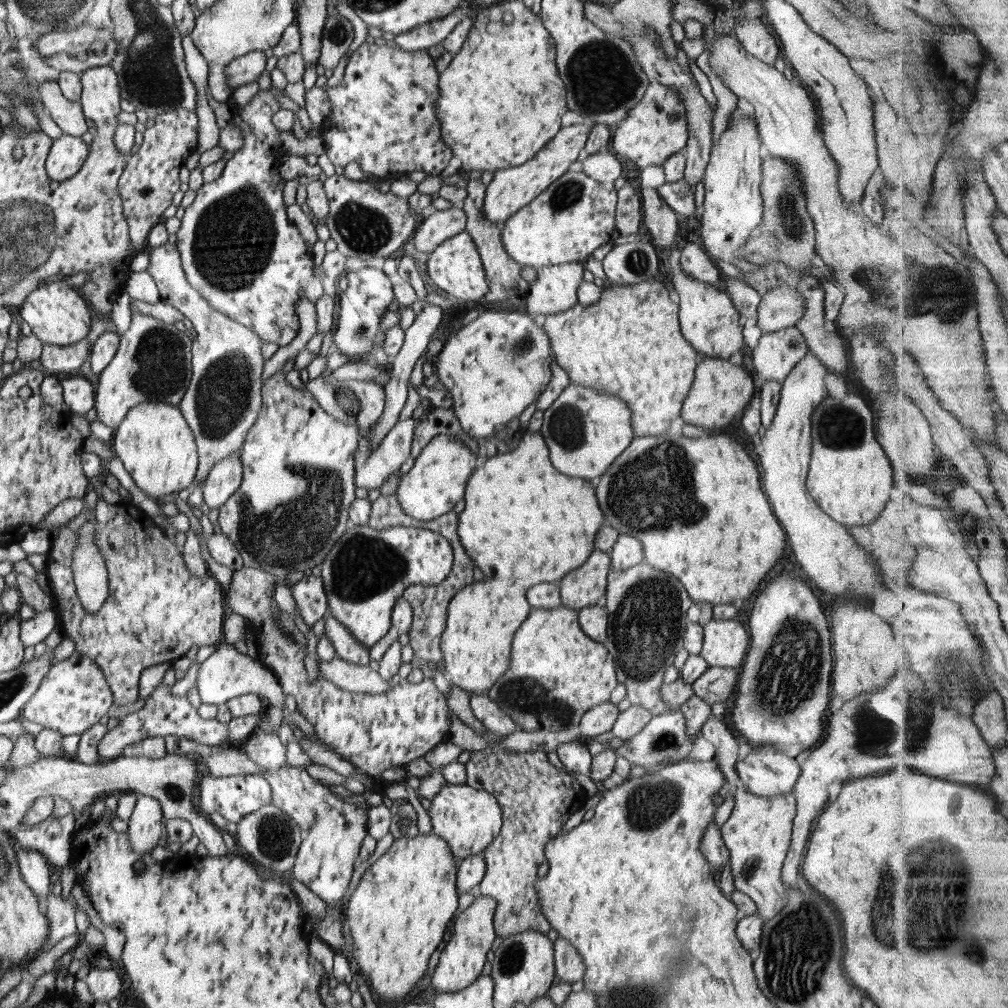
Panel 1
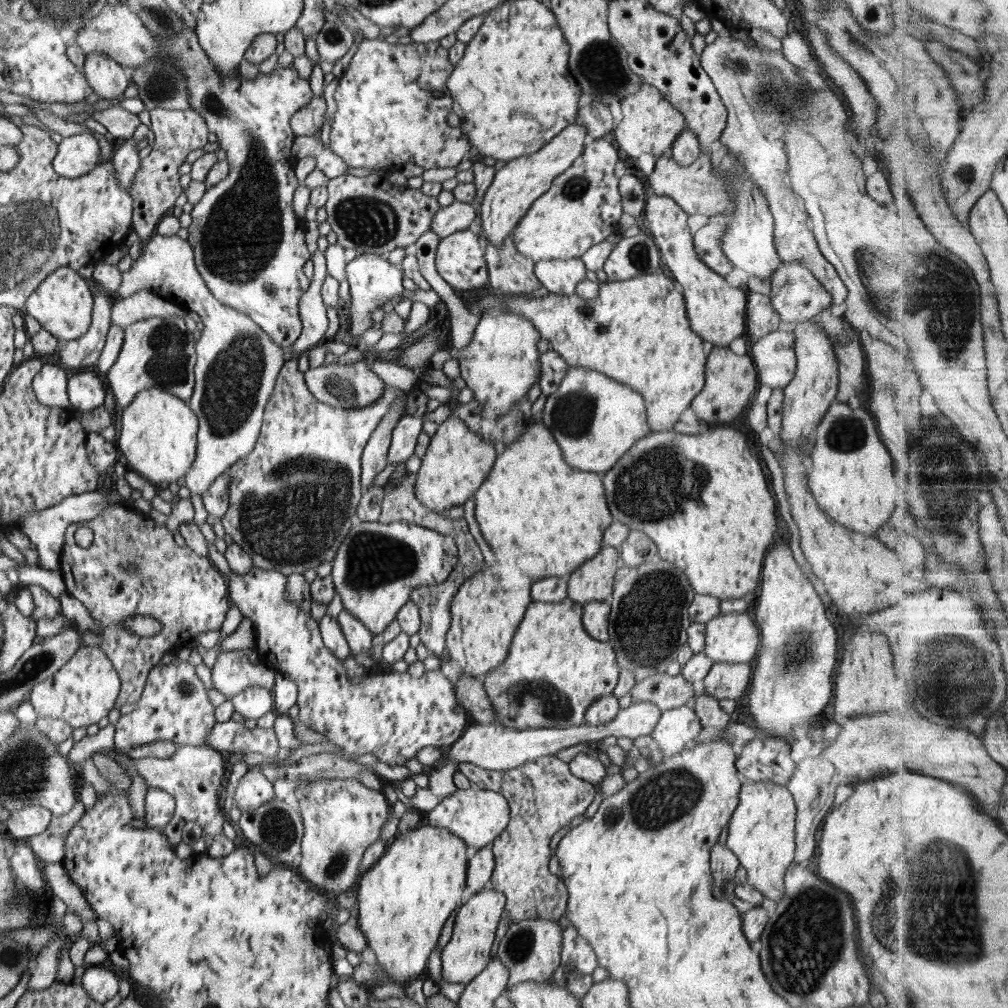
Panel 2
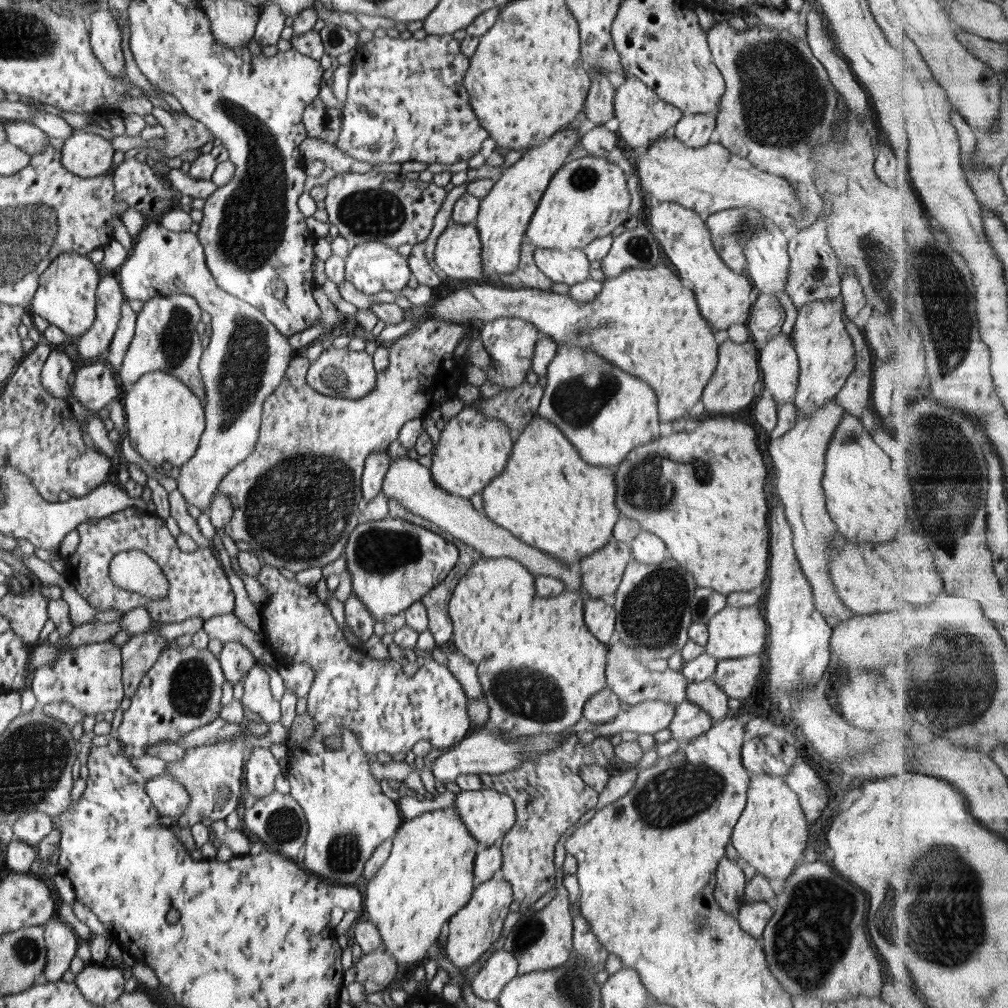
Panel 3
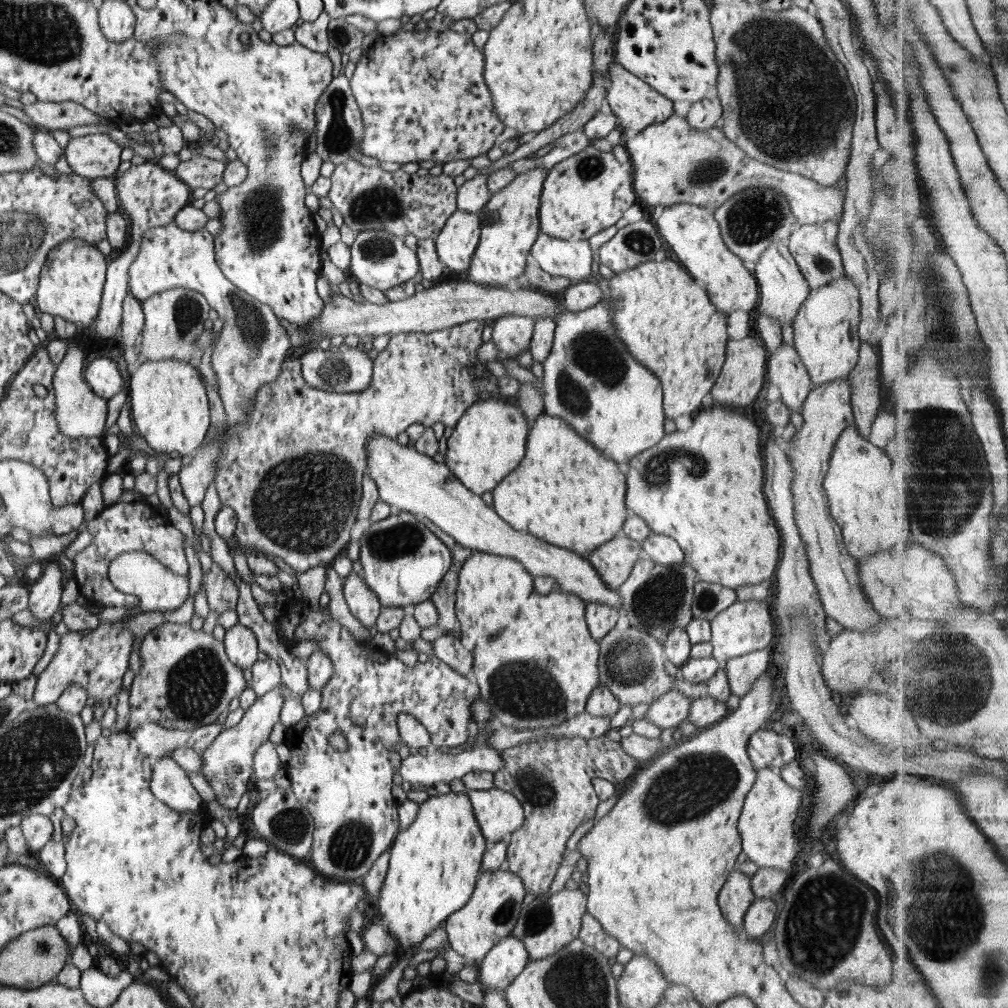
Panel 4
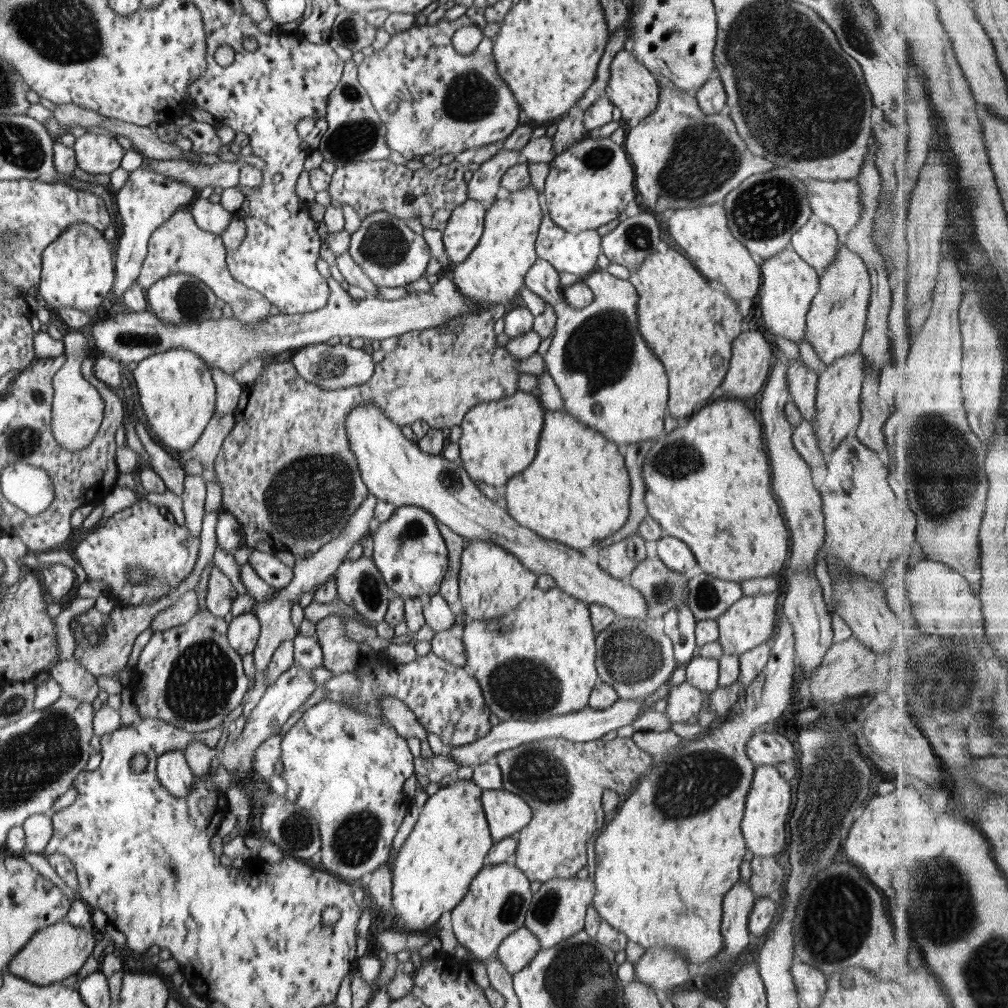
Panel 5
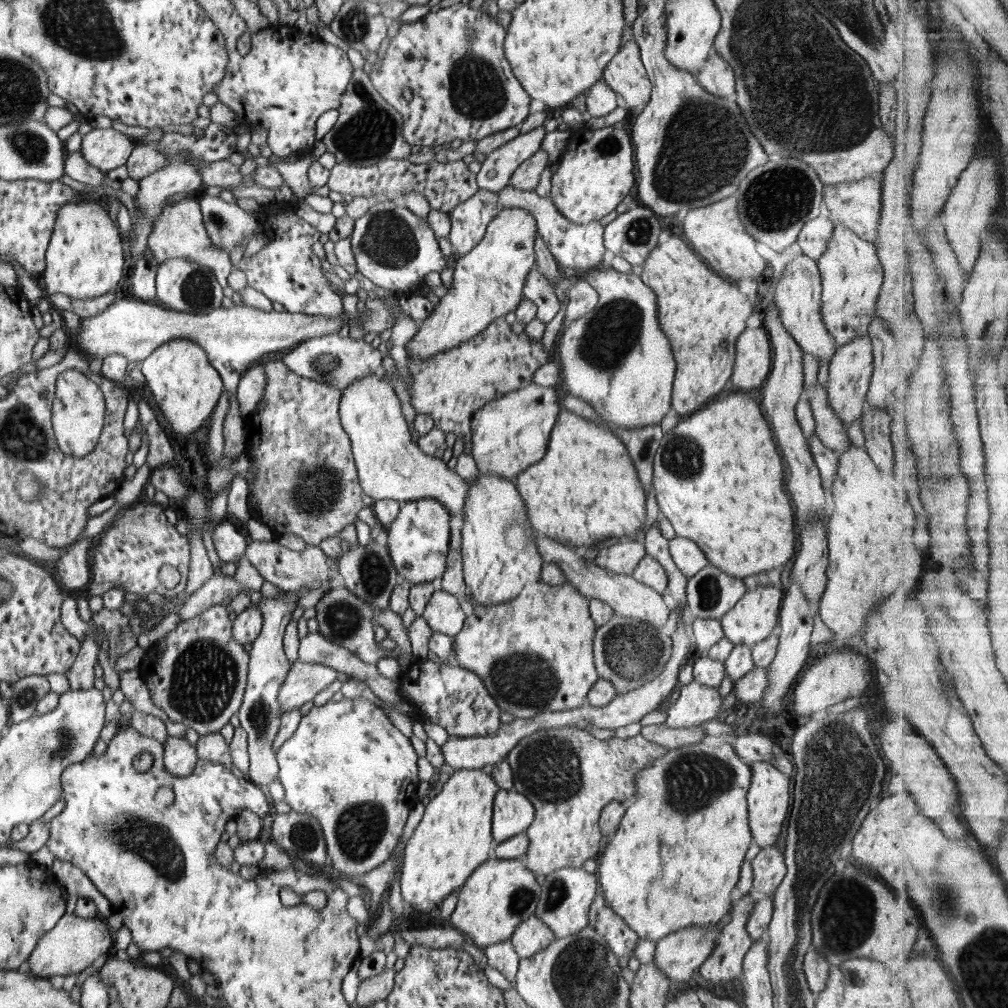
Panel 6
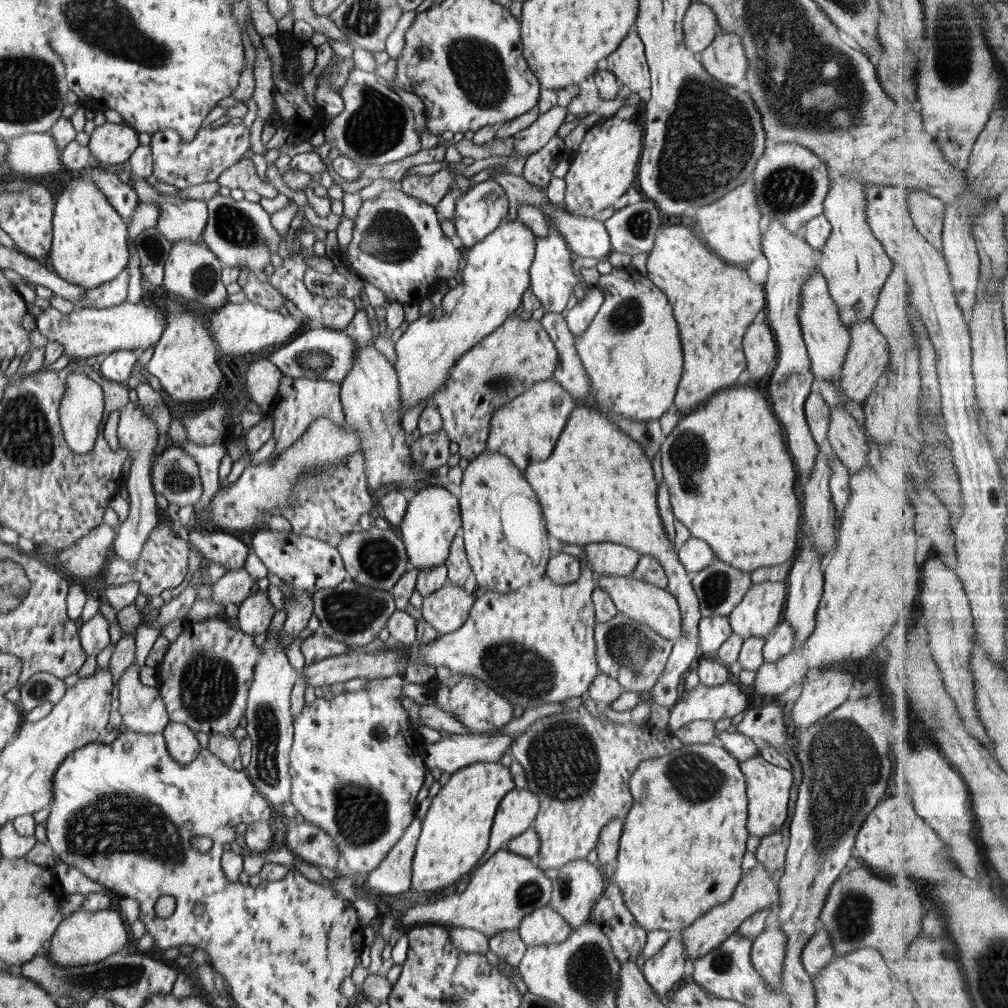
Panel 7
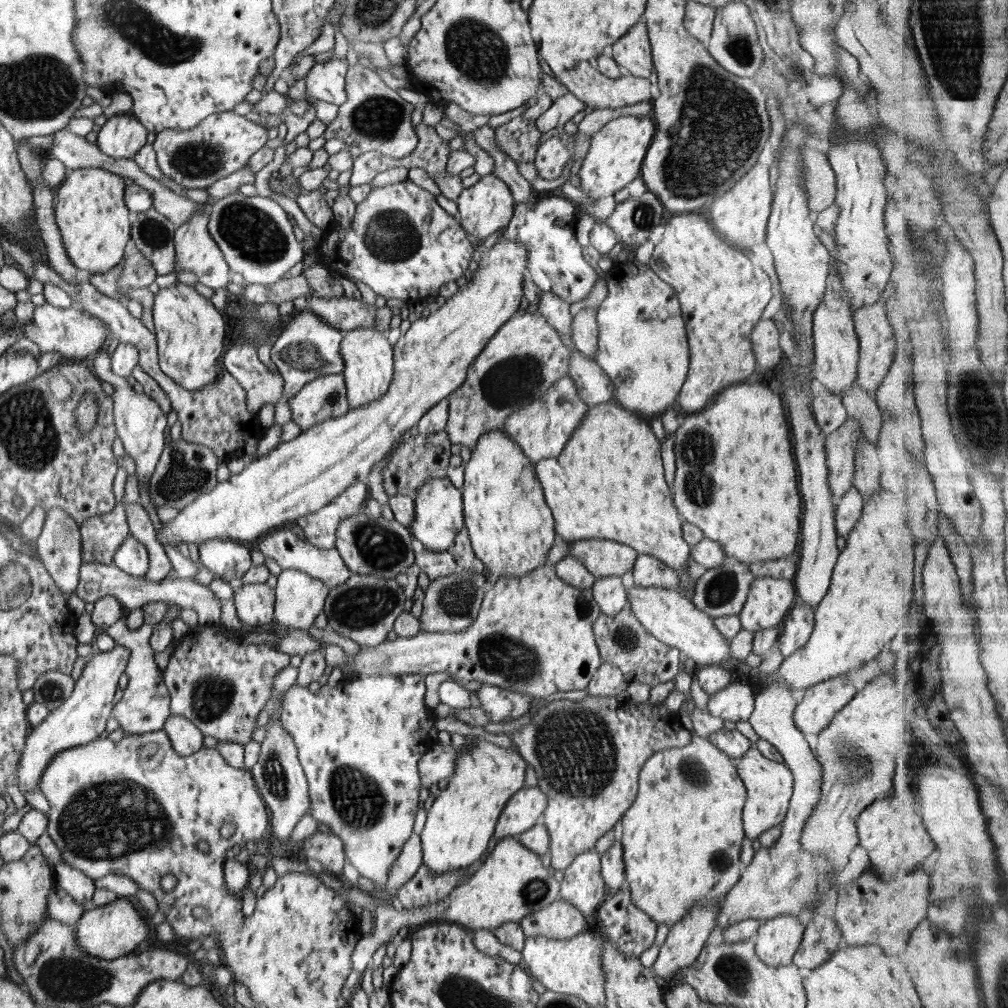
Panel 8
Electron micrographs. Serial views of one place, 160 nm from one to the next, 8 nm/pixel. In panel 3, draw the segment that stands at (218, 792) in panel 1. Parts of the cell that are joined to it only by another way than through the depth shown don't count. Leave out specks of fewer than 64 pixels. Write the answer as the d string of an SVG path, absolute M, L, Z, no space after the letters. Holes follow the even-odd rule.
M253 744L245 761L246 782L249 793L258 798L274 791L274 780L280 774L278 759L269 748L260 748Z

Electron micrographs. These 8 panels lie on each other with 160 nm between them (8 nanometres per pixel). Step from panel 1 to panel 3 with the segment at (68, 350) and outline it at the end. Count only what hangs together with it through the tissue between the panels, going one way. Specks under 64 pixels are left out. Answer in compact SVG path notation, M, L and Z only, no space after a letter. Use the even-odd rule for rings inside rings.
M115 272L100 280L96 293L95 321L77 343L81 358L90 360L109 351L125 300Z

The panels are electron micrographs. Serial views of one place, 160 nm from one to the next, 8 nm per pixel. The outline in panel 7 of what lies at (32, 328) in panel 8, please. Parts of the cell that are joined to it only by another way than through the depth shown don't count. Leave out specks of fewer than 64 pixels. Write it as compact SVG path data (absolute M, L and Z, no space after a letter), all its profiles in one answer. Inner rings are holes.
M124 301L118 306L110 308L76 308L70 314L64 314L62 311L56 310L54 307L43 309L42 313L35 319L36 328L40 334L46 336L49 341L59 342L63 346L63 354L68 354L74 360L82 358L90 358L90 356L98 356L99 354L109 355L117 350L131 350L136 352L144 352L150 346L154 346L160 338L162 331L165 329L165 316L163 312L159 312L156 305L148 307L144 303L133 304Z

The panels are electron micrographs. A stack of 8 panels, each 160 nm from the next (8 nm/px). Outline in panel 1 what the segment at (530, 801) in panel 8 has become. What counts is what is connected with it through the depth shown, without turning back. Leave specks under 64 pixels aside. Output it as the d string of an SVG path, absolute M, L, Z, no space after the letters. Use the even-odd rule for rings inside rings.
M443 785L431 800L427 813L431 818L431 832L448 843L457 868L467 856L484 852L499 835L503 825L499 800L487 790L475 789L468 785Z

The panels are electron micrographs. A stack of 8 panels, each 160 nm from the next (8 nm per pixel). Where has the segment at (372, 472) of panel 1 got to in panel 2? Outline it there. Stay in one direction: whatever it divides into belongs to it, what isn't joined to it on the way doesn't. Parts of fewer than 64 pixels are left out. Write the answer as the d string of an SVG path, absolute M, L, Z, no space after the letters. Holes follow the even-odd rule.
M404 415L393 428L388 462L401 463L414 455L418 435L423 431L424 419Z

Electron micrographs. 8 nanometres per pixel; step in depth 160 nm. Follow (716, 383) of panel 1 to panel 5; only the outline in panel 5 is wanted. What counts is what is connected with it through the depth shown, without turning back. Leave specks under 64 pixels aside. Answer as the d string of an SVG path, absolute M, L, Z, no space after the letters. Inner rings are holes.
M758 330L741 332L732 343L727 376L722 381L724 396L746 400L756 394L768 378L772 348Z

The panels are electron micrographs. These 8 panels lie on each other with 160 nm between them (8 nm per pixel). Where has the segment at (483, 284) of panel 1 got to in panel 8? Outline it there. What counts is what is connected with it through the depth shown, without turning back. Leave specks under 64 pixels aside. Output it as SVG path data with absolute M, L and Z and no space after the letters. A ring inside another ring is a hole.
M495 175L482 177L476 185L463 189L460 197L456 200L459 210L459 223L462 228L476 239L484 240L490 234L494 234L499 228L506 226L512 218L515 210L512 194L503 180Z

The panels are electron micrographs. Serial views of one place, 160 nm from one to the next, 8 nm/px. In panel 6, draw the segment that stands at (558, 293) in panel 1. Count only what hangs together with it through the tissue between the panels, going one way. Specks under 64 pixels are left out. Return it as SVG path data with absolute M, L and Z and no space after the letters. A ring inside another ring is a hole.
M507 185L504 190L497 194L501 208L528 210L537 222L537 232L544 239L544 244L553 254L559 269L570 268L577 274L585 274L595 270L603 263L604 252L604 227L599 221L588 224L578 224L566 218L558 212L549 198L540 198L536 192L530 190L516 190L514 186Z

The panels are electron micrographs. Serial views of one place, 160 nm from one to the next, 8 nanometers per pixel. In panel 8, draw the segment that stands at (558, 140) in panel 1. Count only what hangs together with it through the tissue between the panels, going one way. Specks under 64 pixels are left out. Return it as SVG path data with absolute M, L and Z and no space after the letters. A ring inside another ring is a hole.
M500 240L489 251L482 249L481 260L478 262L478 269L472 274L472 279L447 298L444 305L433 307L429 316L412 322L408 331L400 335L393 346L394 378L386 394L370 404L351 409L342 416L318 422L303 430L296 438L290 439L290 442L280 443L268 454L247 463L240 474L231 475L226 482L217 482L210 492L197 496L196 500L179 509L174 519L164 524L157 532L159 542L170 544L176 549L179 542L196 546L207 540L228 540L242 544L254 542L263 534L285 528L287 522L295 522L297 518L306 517L311 512L324 508L354 482L367 482L370 470L393 447L398 446L399 438L403 438L403 434L409 433L409 430L415 432L423 414L462 386L469 366L478 358L488 341L510 317L520 313L523 282L527 273L528 255L521 242Z

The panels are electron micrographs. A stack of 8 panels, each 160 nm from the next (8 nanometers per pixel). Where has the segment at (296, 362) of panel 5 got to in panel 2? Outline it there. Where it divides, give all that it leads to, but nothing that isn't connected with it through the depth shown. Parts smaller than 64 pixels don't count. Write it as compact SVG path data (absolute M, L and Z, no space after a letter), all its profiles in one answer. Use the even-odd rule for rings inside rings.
M369 358L354 361L353 364L340 364L339 361L328 365L309 368L304 375L309 391L320 401L330 406L355 409L368 406L382 396L386 384L371 370Z

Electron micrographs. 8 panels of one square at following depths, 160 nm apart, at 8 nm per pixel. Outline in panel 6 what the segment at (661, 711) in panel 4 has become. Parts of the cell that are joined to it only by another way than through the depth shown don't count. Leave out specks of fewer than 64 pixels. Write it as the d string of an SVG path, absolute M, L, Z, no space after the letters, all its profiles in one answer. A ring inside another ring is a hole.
M695 681L680 687L680 697L665 710L668 714L666 726L684 729L723 717L723 713L719 714L723 697L718 689L719 687L712 688Z

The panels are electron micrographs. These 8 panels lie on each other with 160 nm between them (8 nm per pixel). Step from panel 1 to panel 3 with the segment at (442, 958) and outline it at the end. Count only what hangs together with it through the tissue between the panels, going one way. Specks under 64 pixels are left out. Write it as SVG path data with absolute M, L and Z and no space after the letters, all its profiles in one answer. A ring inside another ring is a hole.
M497 874L488 882L482 882L478 888L473 889L471 899L448 921L449 934L445 950L450 960L459 971L465 972L466 968L476 962L497 941L502 934L502 924L510 912L514 902L514 893L510 882L503 880Z

